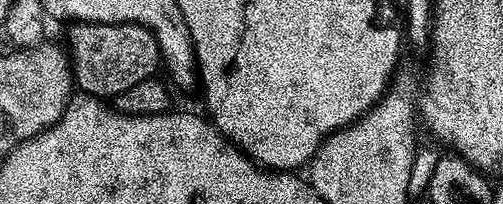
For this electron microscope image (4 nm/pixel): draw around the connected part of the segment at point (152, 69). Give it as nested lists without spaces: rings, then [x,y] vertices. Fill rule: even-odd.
[[[74,22],[70,27],[73,28],[69,31],[67,54],[78,92],[89,97],[112,97],[158,74],[161,50],[147,27],[141,27],[138,23],[79,22]]]

